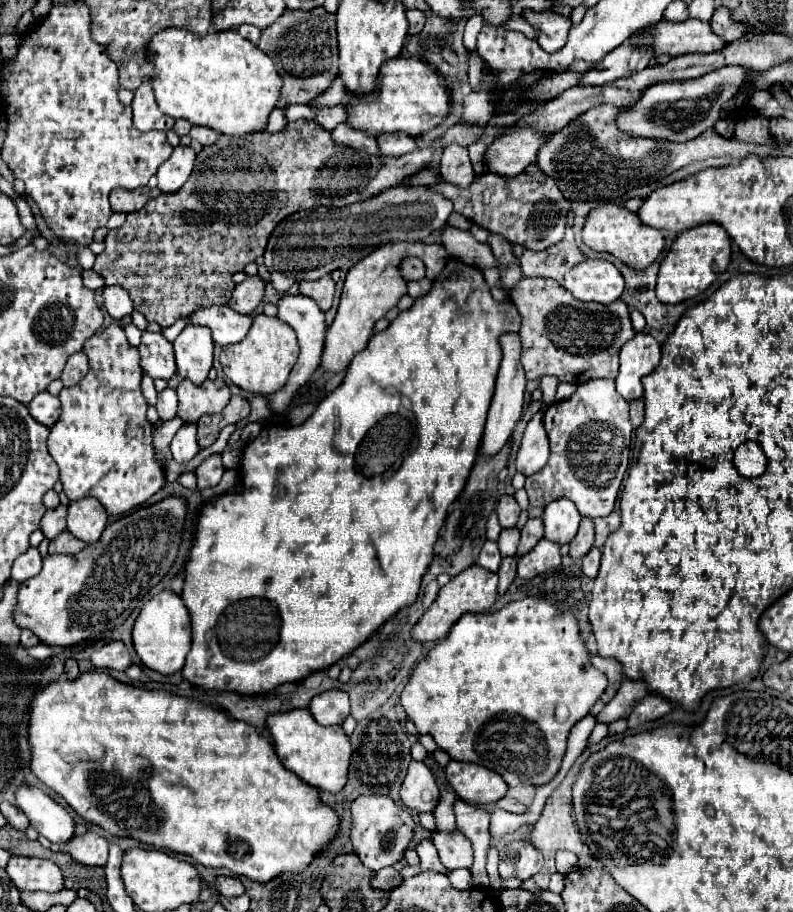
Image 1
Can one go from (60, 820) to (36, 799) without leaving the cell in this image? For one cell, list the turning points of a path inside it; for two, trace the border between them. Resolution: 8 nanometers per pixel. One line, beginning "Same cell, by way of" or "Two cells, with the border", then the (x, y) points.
Same cell, by way of (43, 815)

